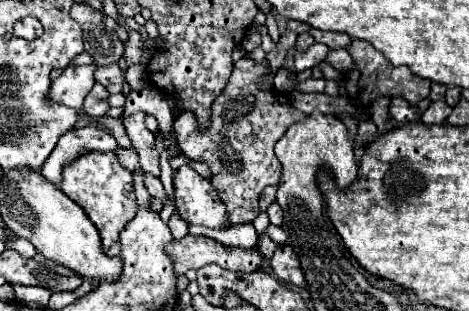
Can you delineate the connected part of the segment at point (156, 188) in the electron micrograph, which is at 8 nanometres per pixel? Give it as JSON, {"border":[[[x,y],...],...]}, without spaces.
{"border":[[[144,173],[144,181],[146,181],[146,189],[148,189],[148,193],[152,195],[152,197],[156,197],[156,199],[162,199],[164,203],[172,203],[172,199],[166,199],[166,193],[164,193],[164,187],[162,187],[162,183],[160,183],[160,179],[156,179],[154,175],[150,175],[150,173]]]}

